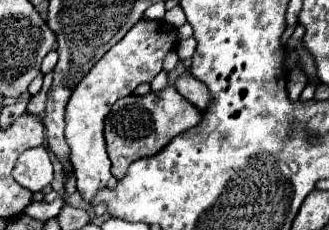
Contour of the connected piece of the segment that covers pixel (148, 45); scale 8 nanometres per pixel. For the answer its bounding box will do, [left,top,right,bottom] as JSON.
[65,20,177,202]

